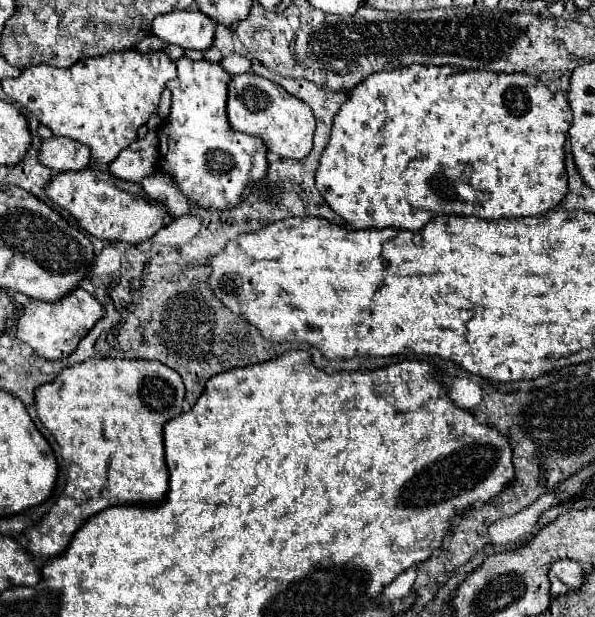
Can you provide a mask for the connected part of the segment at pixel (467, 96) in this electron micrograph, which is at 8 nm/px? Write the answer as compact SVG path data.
M408 65L408 67L400 67L400 69L394 69L394 71L380 71L380 73L374 73L370 75L370 79L358 83L358 87L354 87L350 93L348 93L348 99L346 103L340 107L338 115L334 117L334 125L332 125L332 135L330 135L330 141L328 141L328 147L324 149L322 157L320 157L320 167L316 171L316 187L318 191L324 195L326 203L342 217L350 223L352 229L364 229L364 227L374 227L374 229L384 229L384 227L400 227L400 229L412 229L412 231L420 231L432 217L436 215L456 215L456 213L462 213L462 215L472 215L476 213L476 217L480 219L514 219L514 217L538 217L542 213L546 213L548 209L554 209L556 205L560 205L560 201L564 199L564 195L568 193L568 175L566 175L566 169L564 169L564 141L566 141L566 129L571 127L572 121L566 121L560 105L556 103L556 99L552 97L550 89L534 75L528 75L528 73L490 73L490 71L460 71L456 67L450 67L450 65Z

